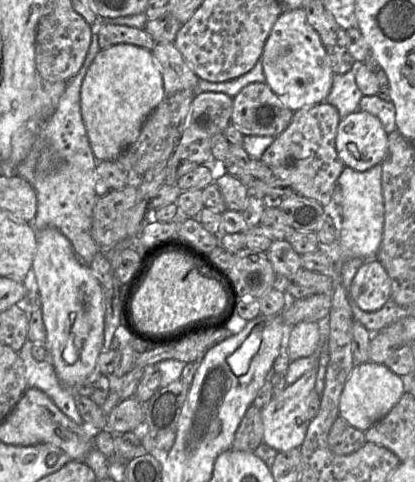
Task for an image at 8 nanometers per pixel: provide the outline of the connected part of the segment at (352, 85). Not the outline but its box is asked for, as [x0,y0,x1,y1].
[325,62,363,119]

